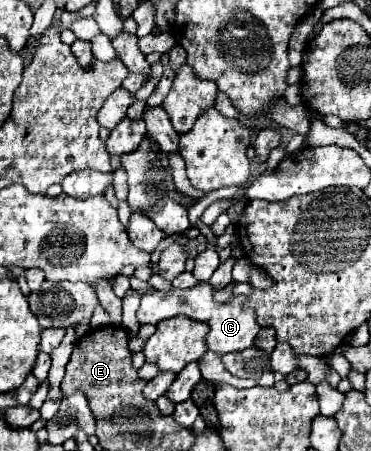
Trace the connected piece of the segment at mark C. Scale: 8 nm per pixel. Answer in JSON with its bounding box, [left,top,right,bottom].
[138,283,260,355]

